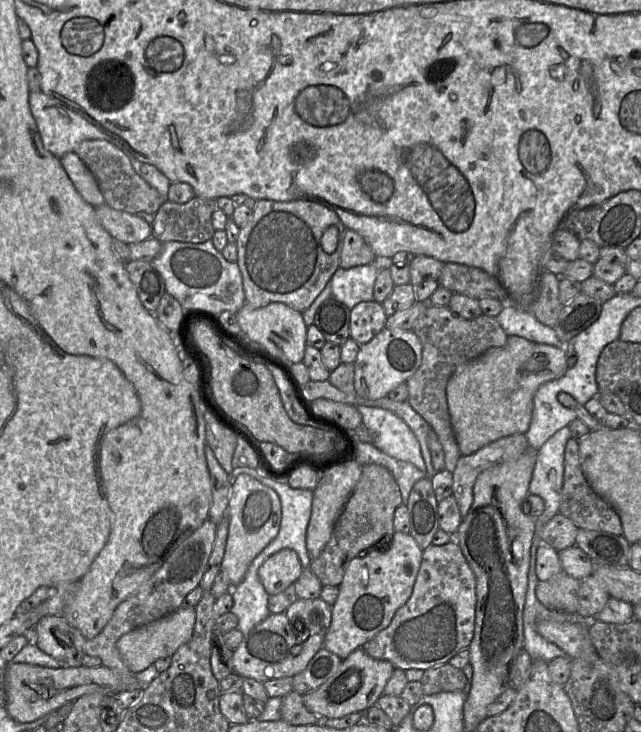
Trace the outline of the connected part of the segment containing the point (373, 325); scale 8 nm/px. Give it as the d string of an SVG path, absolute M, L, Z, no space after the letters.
M364 301L350 311L350 338L363 345L377 335L385 325L387 316L381 303Z

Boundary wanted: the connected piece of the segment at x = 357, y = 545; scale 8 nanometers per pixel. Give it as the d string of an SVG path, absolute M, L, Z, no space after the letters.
M378 464L364 465L360 479L334 526L330 540L309 566L323 586L339 586L351 559L375 551L375 548L391 541L390 536L395 532L394 512L401 504L401 492L392 473Z

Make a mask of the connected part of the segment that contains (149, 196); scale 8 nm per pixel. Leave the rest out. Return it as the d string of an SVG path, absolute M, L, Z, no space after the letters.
M84 140L76 147L74 153L92 172L108 206L115 210L142 216L152 224L154 215L168 199L136 173L123 148L108 140Z

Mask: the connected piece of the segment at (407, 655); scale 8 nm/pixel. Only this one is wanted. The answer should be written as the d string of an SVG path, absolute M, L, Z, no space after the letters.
M451 539L444 545L430 545L423 550L421 565L413 591L406 603L393 616L390 624L362 647L379 660L387 660L402 670L427 670L445 663L462 650L468 649L474 632L476 606L476 578L460 546Z

